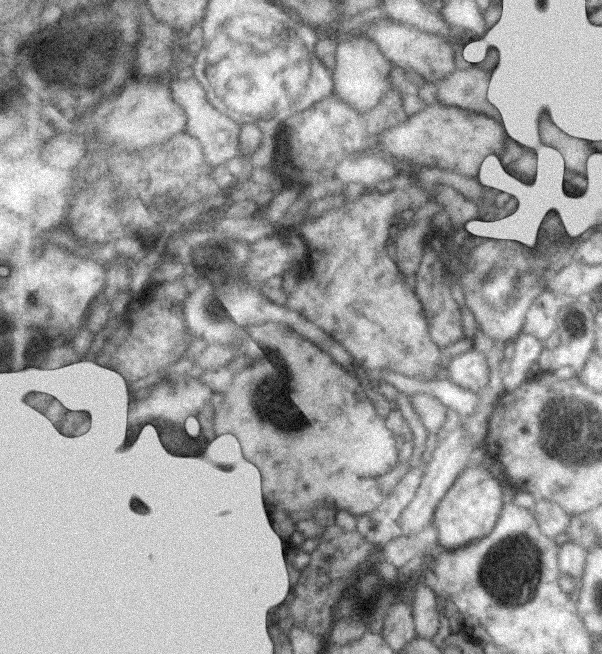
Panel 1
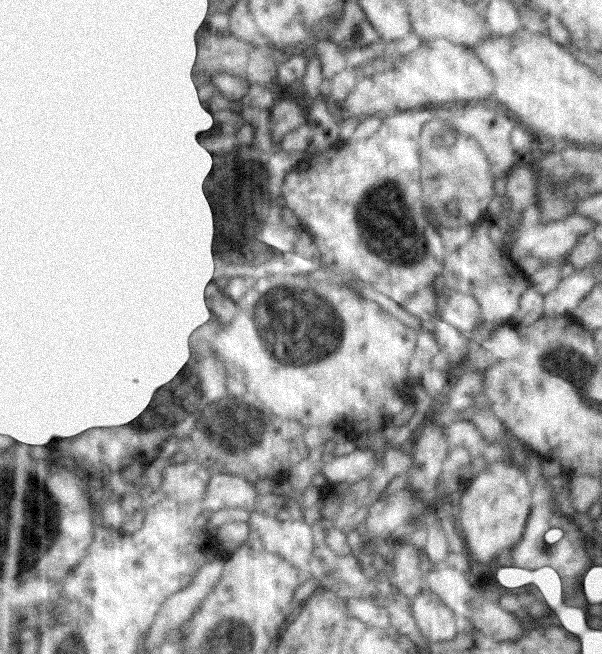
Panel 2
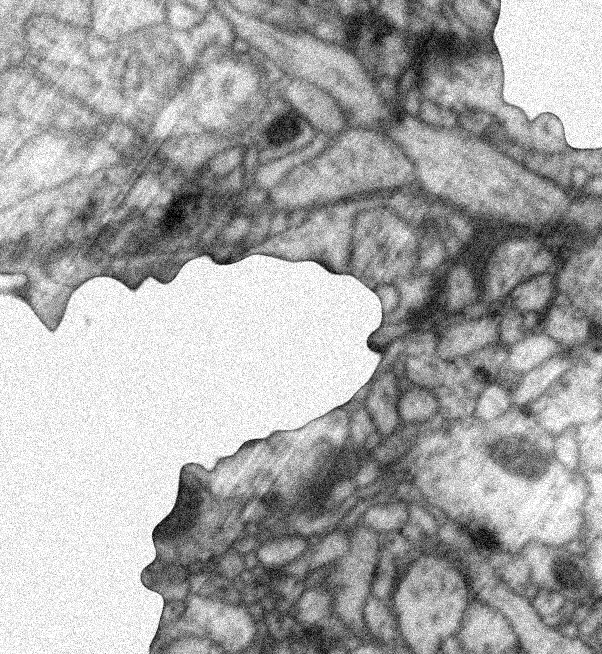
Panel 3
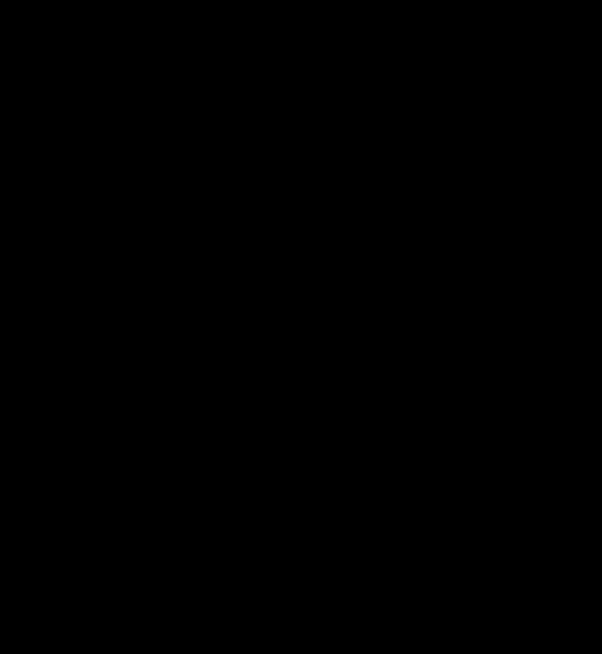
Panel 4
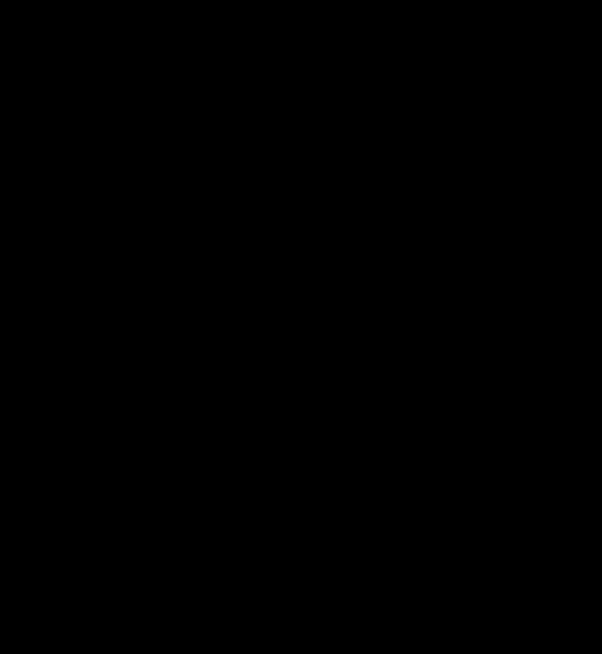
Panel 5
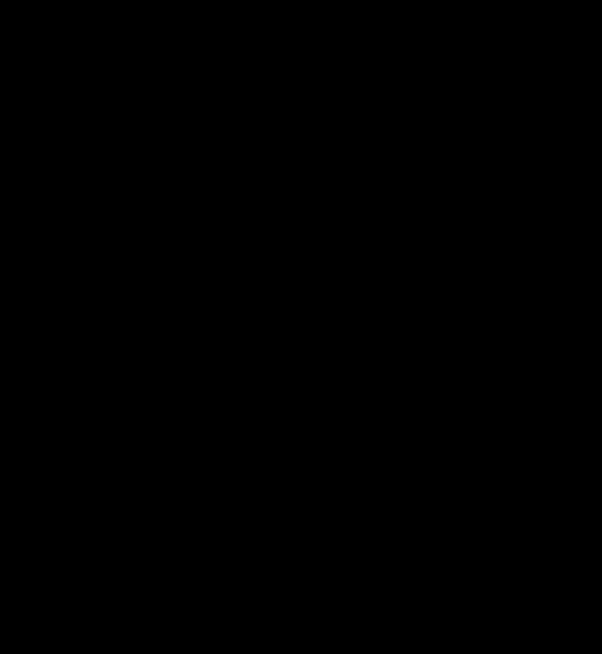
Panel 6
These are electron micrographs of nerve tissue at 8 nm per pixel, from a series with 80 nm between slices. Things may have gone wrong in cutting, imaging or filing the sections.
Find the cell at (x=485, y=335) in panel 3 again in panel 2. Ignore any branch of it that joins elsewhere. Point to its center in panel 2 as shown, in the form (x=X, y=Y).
(x=535, y=239)

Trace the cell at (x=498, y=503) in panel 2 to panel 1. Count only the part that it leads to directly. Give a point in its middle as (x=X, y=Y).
(x=471, y=510)

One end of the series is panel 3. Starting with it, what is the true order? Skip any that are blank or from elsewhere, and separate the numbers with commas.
3, 2, 1

